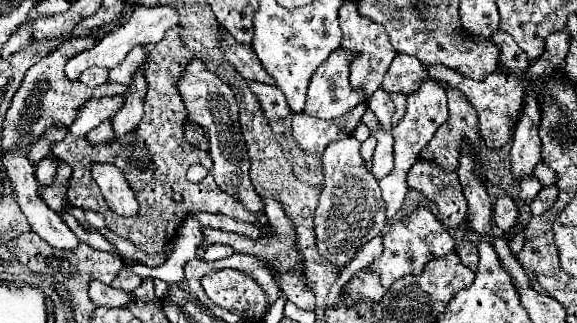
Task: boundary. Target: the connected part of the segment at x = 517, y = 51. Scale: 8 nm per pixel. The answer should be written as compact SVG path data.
M505 32L493 34L493 44L501 50L501 64L513 72L525 72L529 68L527 54L517 46L513 36Z

